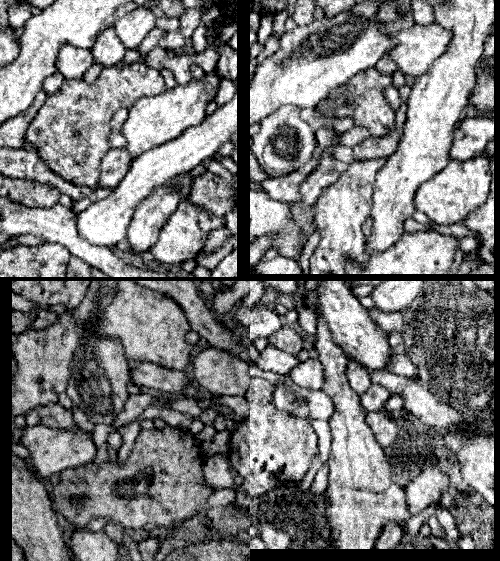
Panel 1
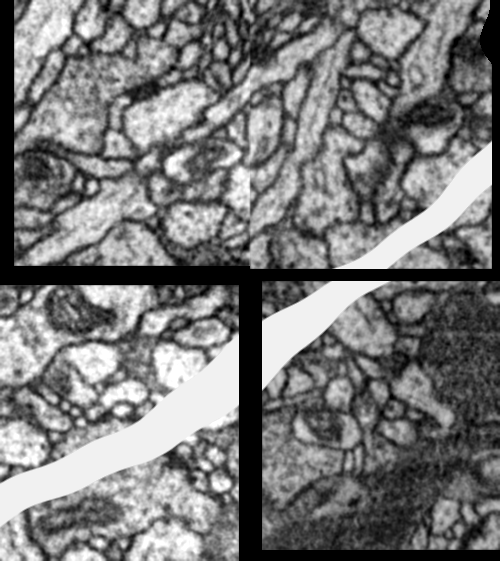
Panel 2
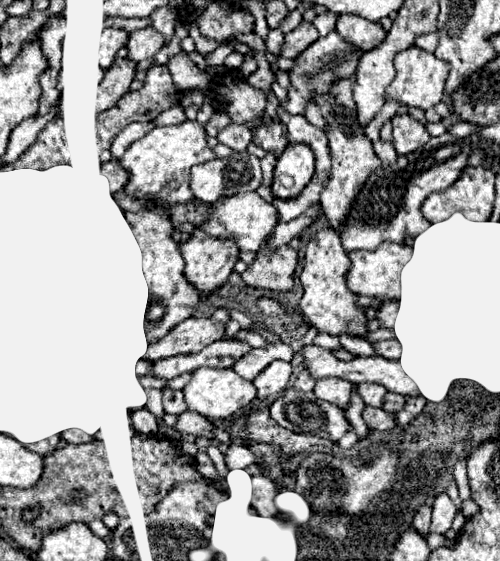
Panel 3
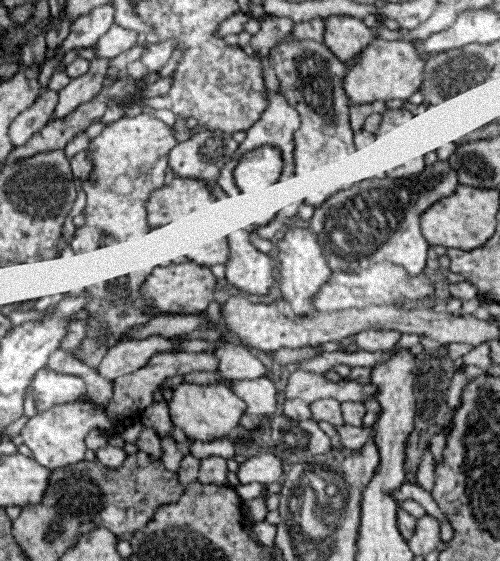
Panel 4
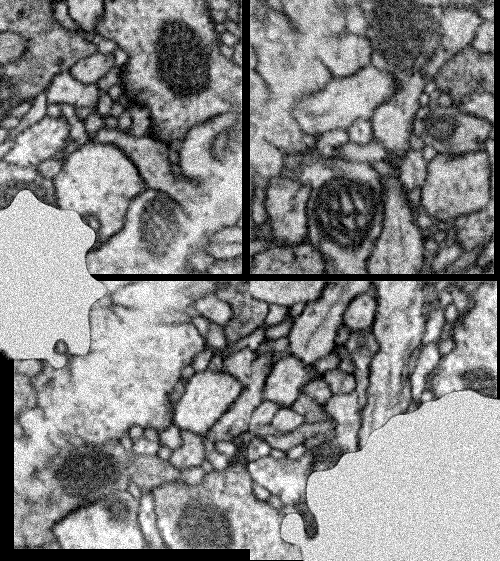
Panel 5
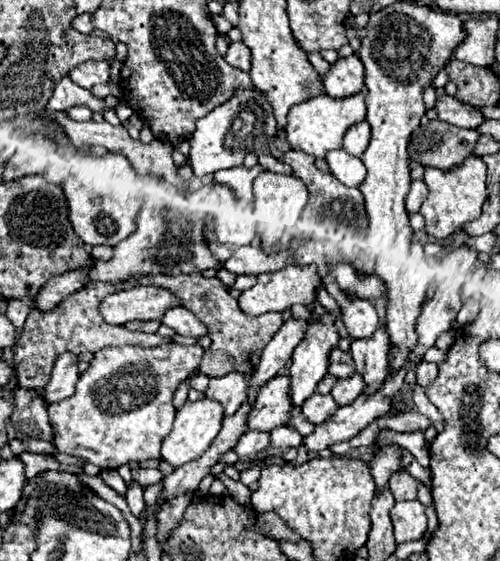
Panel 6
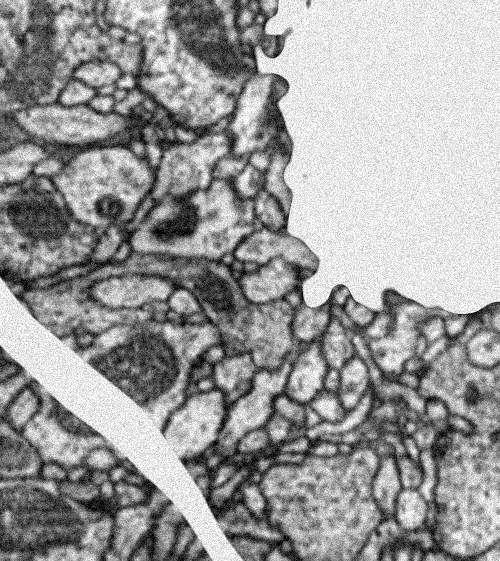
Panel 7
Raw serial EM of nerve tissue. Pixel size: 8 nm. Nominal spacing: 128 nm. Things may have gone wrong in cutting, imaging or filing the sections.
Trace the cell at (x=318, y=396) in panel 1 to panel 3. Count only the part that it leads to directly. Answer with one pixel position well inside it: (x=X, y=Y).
(x=300, y=413)

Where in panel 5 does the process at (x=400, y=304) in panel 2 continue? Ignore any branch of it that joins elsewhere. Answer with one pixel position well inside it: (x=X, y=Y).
(x=359, y=316)

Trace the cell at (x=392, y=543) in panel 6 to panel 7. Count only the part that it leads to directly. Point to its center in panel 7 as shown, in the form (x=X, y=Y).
(x=386, y=487)

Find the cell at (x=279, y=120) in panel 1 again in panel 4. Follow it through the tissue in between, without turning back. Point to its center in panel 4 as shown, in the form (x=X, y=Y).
(x=258, y=171)

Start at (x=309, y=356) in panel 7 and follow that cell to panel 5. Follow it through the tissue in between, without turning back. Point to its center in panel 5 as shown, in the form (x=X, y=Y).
(x=346, y=240)

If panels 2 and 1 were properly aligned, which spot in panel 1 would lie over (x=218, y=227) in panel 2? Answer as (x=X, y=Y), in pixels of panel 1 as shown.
(x=200, y=250)

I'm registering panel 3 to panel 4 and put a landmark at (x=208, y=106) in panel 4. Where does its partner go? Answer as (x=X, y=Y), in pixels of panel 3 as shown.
(x=233, y=119)

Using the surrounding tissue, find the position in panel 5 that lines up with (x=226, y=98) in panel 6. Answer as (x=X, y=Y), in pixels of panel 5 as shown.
(x=221, y=100)

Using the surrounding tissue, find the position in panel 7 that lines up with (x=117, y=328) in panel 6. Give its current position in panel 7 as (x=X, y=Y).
(x=129, y=310)

